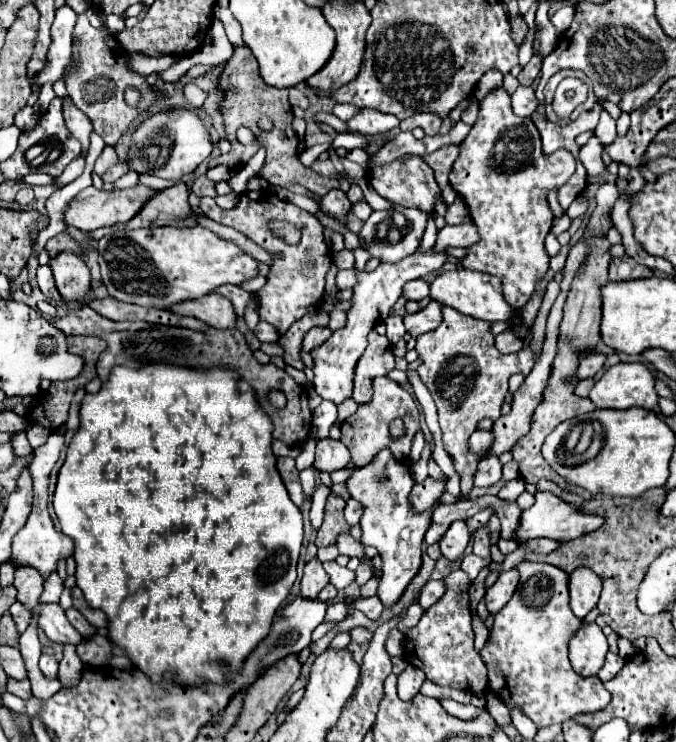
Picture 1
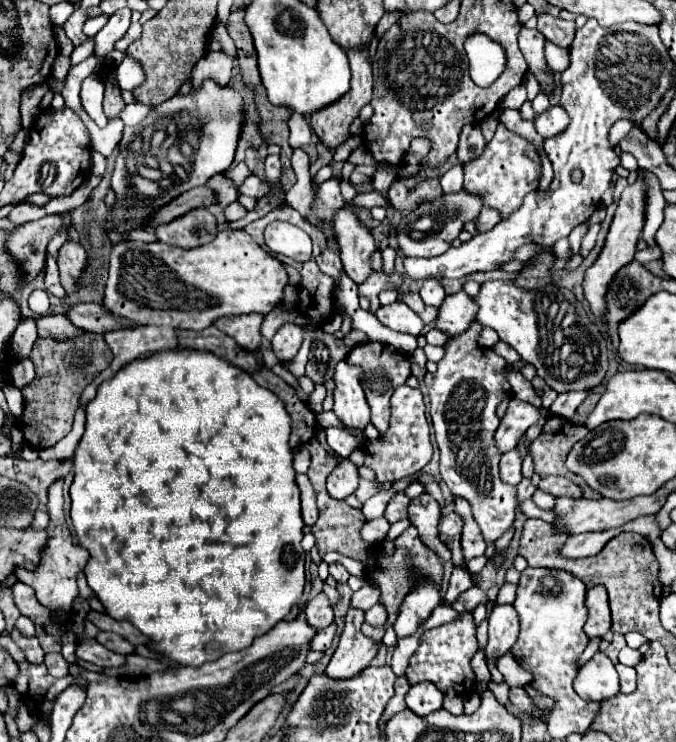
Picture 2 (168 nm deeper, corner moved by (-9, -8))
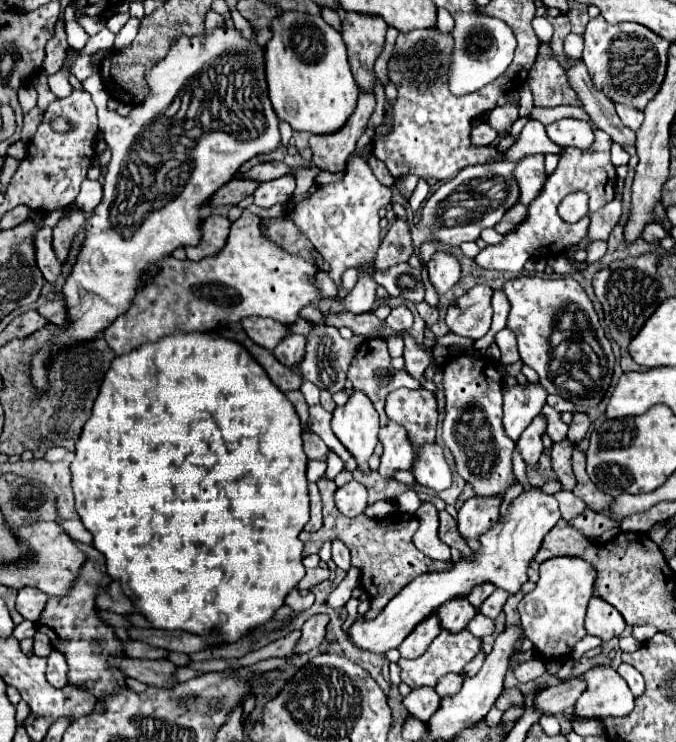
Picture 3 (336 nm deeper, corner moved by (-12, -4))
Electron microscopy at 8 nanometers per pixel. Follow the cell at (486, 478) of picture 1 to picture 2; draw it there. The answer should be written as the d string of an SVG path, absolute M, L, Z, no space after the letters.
M519 449L503 453L503 457L501 457L501 479L505 479L505 483L513 483L513 485L517 485L523 479Z

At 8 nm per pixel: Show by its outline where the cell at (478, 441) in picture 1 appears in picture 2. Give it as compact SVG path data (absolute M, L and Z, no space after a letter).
M511 399L509 407L507 407L503 419L501 419L501 425L499 425L497 433L495 433L495 443L501 449L501 453L511 451L513 447L517 447L521 435L533 423L537 423L541 417L545 417L545 413L535 409L531 403Z

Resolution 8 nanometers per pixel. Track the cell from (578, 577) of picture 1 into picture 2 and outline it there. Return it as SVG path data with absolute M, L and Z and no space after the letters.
M595 585L587 591L587 611L589 611L589 619L583 631L589 639L603 637L605 633L611 631L611 611L609 611L605 587Z

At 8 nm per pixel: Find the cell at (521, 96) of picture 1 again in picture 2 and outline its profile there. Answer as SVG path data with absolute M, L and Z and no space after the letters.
M551 107L547 113L535 117L535 127L537 127L537 133L543 137L543 139L549 139L549 137L557 137L561 135L567 125L569 125L569 115L565 109L561 107Z

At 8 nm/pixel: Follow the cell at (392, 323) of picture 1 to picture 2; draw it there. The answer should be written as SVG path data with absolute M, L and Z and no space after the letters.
M395 301L393 305L389 307L379 307L377 311L377 319L393 329L393 331L399 331L399 333L411 333L411 335L421 335L425 323L421 321L421 317L411 311L405 303L401 301Z

